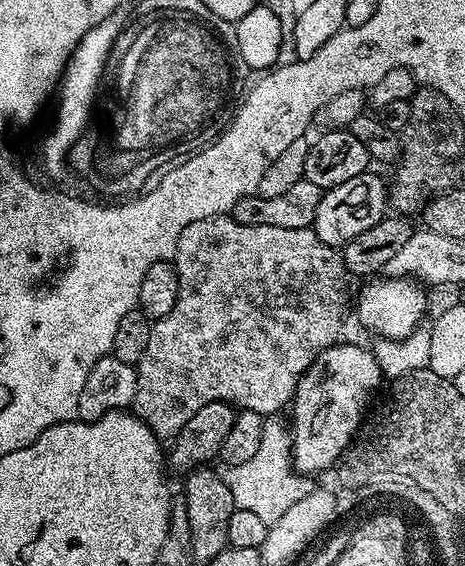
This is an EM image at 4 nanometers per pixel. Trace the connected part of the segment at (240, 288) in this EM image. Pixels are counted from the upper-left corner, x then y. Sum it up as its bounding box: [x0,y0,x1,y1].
[133,214,349,440]

